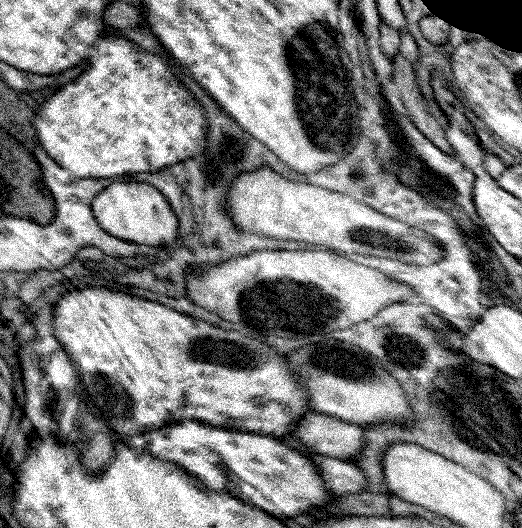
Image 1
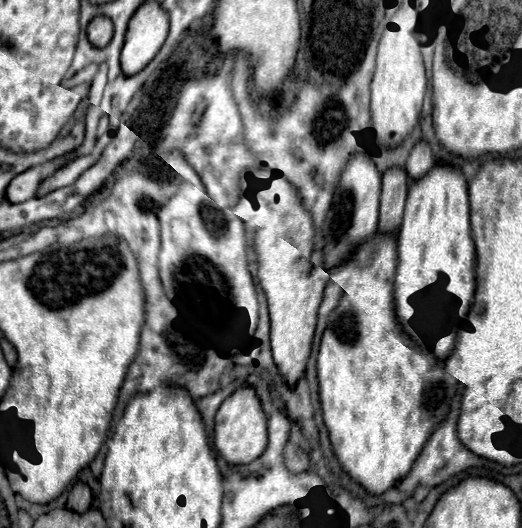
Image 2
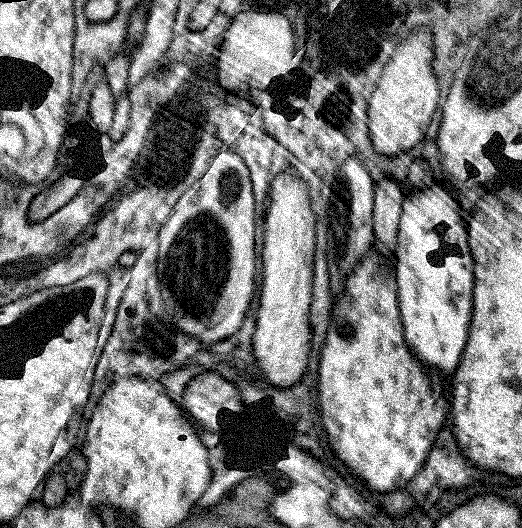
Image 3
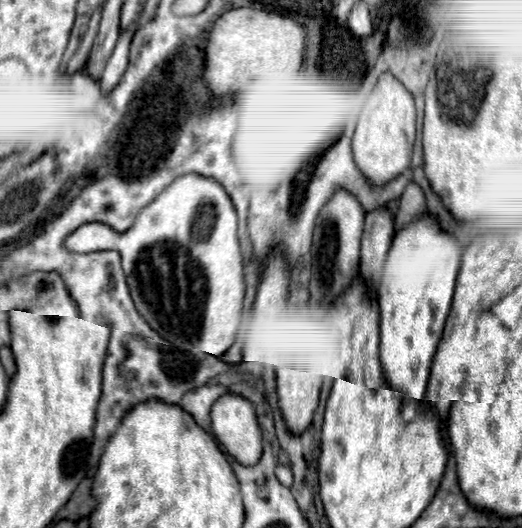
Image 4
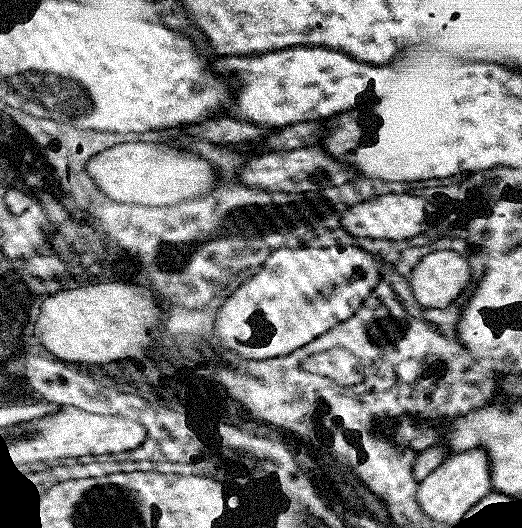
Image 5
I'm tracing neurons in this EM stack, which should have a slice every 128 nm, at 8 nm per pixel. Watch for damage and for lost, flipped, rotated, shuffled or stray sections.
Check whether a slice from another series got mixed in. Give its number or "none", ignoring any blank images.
none

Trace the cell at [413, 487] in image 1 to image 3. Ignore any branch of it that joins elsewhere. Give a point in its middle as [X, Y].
[401, 110]

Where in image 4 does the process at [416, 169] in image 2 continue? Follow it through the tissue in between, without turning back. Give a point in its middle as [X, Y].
[413, 206]

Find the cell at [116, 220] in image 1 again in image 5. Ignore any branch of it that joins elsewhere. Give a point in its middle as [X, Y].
[440, 277]

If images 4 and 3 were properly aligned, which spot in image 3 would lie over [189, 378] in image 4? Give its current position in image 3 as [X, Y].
[164, 364]

